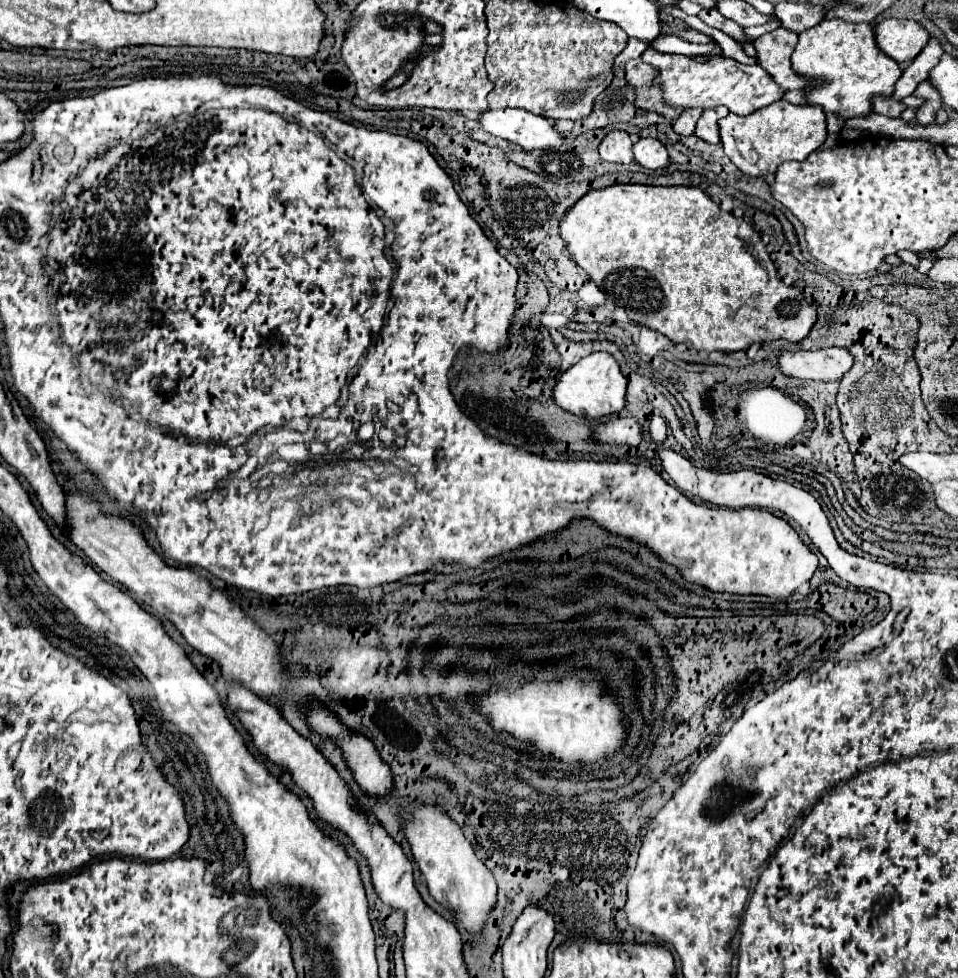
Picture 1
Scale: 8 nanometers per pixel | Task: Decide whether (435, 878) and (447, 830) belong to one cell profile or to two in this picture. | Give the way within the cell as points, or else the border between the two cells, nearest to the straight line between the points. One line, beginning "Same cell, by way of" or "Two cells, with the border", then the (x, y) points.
Same cell, by way of (439, 854)

